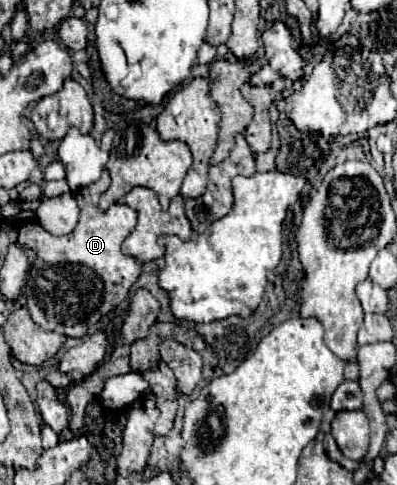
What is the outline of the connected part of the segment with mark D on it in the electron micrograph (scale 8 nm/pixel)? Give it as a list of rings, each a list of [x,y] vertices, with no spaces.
[[[104,170],[100,180],[76,190],[74,198],[78,200],[80,206],[80,220],[78,226],[66,234],[66,236],[52,236],[50,232],[46,232],[36,220],[28,220],[26,224],[20,226],[20,236],[18,236],[18,244],[28,246],[32,250],[36,250],[36,260],[30,268],[30,276],[28,282],[24,286],[24,296],[28,298],[28,310],[30,316],[36,324],[40,324],[44,330],[52,330],[58,332],[62,336],[70,336],[70,338],[82,338],[90,326],[94,326],[102,316],[110,314],[130,292],[130,286],[140,278],[142,268],[136,262],[136,258],[122,254],[120,246],[126,240],[126,236],[134,230],[136,226],[136,212],[128,206],[120,206],[114,204],[108,210],[100,210],[98,208],[98,200],[100,194],[110,186],[110,176]]]

